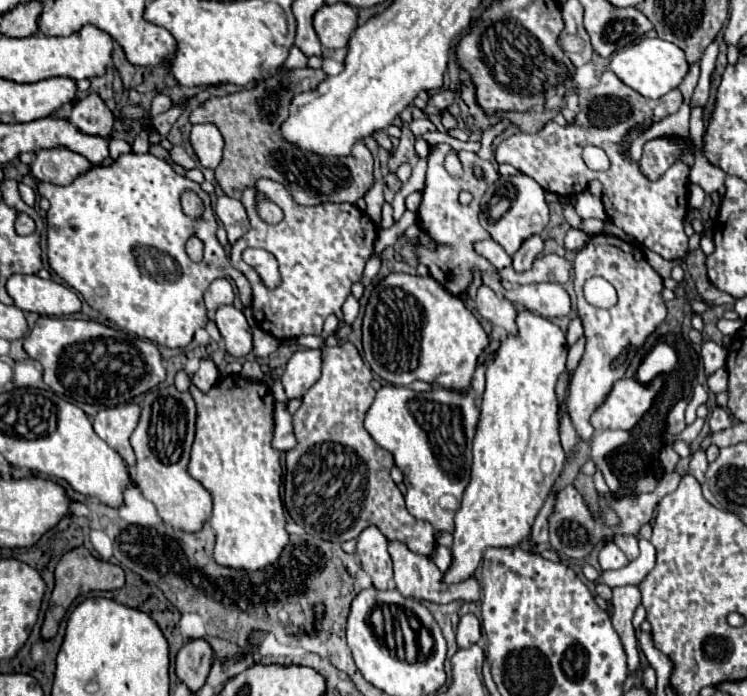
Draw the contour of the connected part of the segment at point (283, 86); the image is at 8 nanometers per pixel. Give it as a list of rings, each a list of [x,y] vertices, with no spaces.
[[[285,69],[273,73],[273,77],[261,81],[255,89],[247,87],[225,97],[211,97],[203,105],[191,111],[195,121],[213,123],[225,139],[223,161],[215,169],[217,185],[227,197],[239,199],[245,187],[253,187],[261,177],[273,179],[289,189],[299,205],[321,205],[321,203],[355,203],[373,185],[373,157],[363,143],[353,147],[349,159],[329,159],[309,155],[309,151],[297,151],[291,143],[281,139],[277,127],[289,113],[289,99],[297,93],[311,91],[325,79],[321,69]]]

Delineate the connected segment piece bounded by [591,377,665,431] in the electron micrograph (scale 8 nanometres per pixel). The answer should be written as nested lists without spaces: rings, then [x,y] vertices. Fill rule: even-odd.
[[[665,377],[661,381],[653,381],[651,385],[641,385],[637,379],[619,379],[607,401],[593,413],[595,429],[633,429],[639,419],[651,409],[657,393],[665,385]]]

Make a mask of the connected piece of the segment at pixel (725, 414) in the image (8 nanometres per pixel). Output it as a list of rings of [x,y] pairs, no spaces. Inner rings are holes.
[[[715,407],[715,411],[709,417],[709,427],[715,431],[715,429],[727,429],[729,425],[731,425],[729,411],[721,409],[721,407]]]

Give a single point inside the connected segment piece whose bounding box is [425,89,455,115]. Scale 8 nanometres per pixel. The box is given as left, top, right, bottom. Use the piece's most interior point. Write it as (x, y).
(437, 103)

